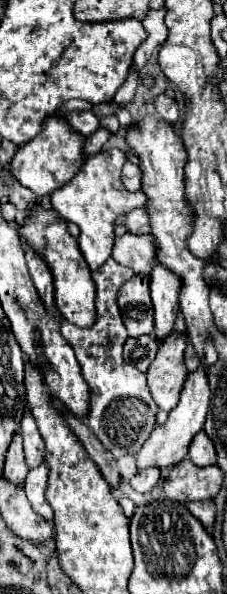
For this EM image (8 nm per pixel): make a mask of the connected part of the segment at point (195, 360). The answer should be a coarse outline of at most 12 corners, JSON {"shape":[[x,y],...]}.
{"shape":[[188,342],[184,361],[189,372],[201,363],[193,345]]}

